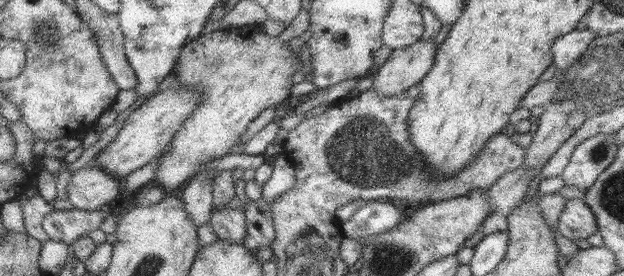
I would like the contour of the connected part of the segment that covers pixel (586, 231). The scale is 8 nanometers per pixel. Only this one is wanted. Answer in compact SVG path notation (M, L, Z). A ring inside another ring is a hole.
M570 199L562 211L556 232L569 240L584 240L598 232L598 223L584 199Z

